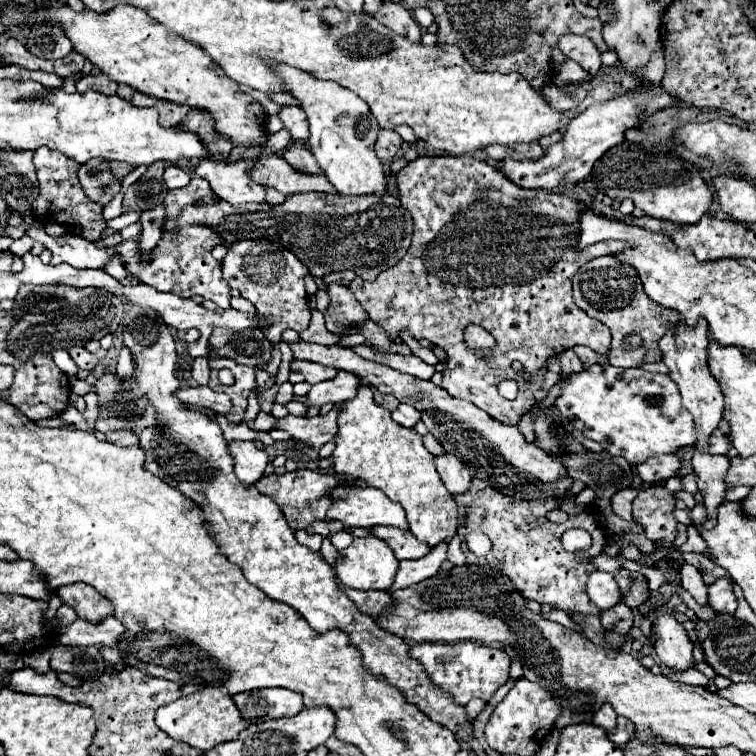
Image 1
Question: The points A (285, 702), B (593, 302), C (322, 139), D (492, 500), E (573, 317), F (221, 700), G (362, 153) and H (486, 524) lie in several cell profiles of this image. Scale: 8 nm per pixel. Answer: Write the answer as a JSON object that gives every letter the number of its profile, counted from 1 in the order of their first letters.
{"A":1,"B":2,"C":3,"D":4,"E":5,"F":6,"G":3,"H":4}

